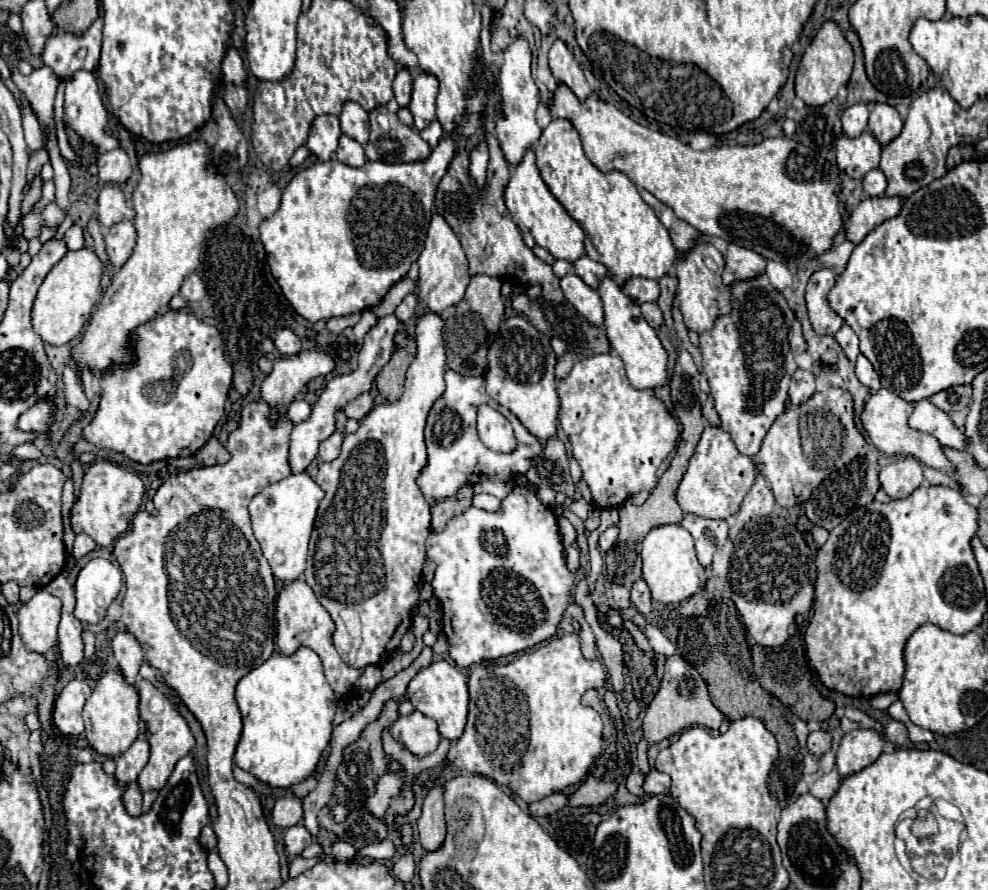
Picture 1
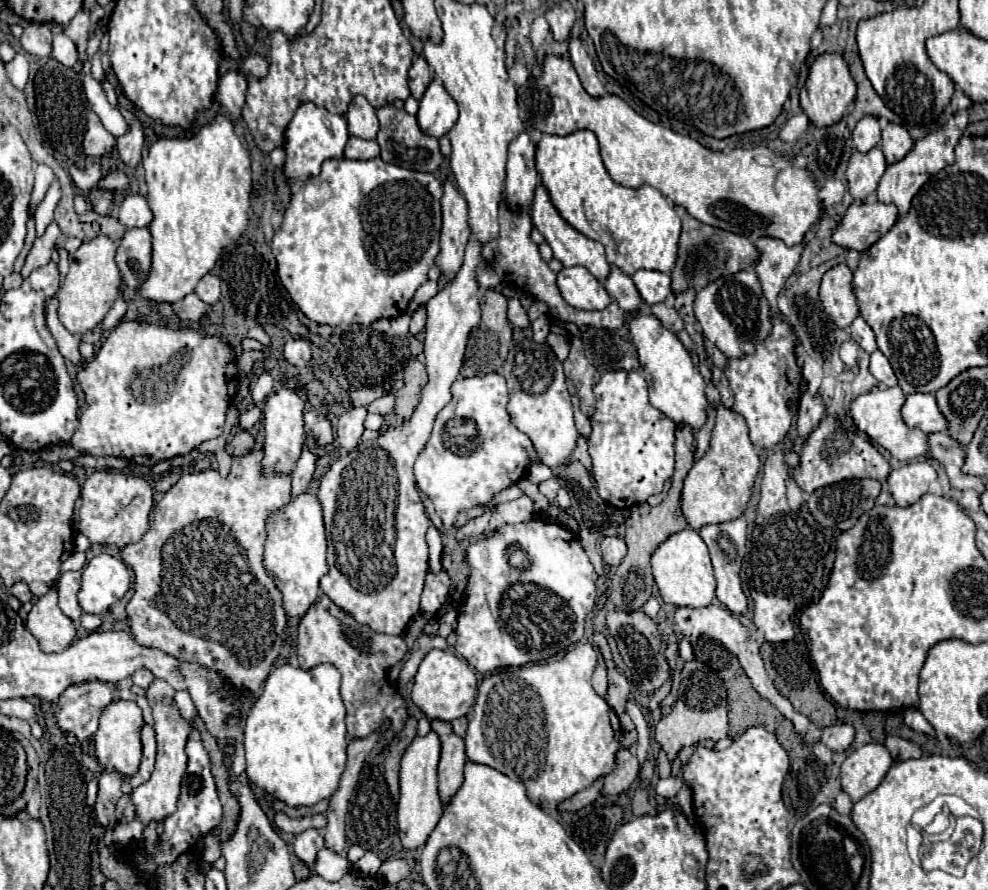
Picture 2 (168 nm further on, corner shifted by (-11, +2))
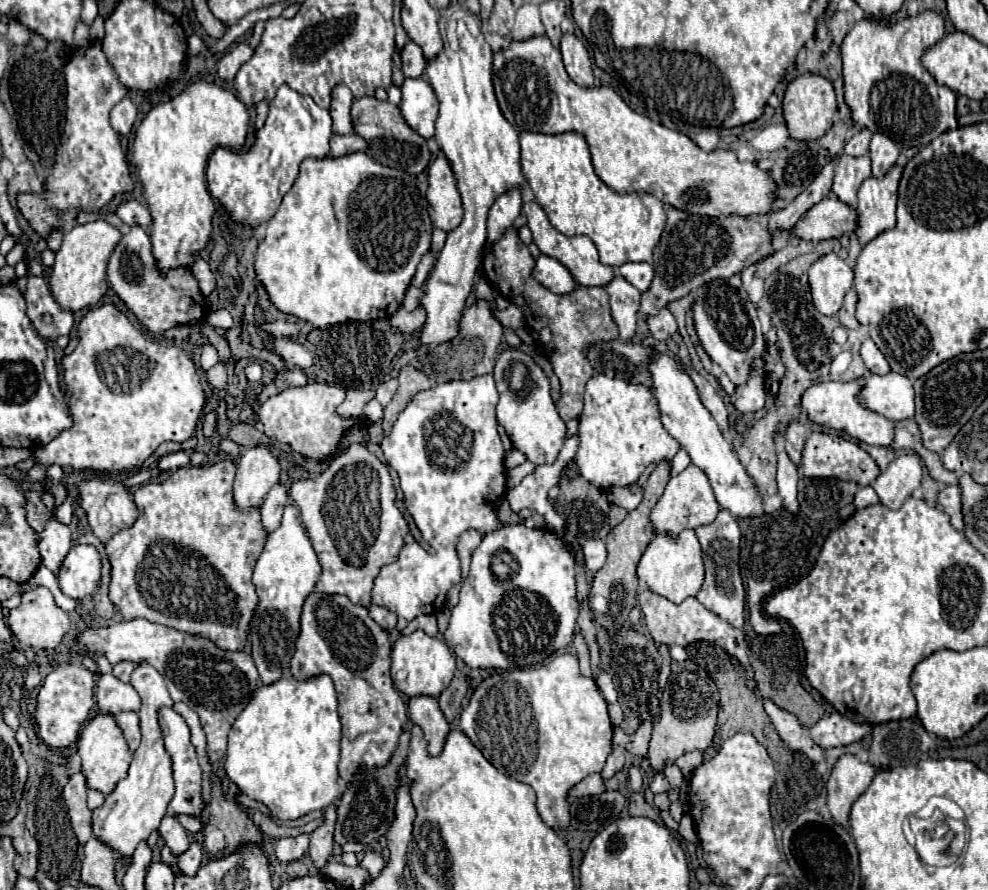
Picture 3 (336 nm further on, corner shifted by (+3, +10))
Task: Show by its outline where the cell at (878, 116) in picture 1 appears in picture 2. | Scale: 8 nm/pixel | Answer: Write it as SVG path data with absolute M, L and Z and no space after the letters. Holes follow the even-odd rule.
M885 123L883 125L883 139L881 139L881 149L885 155L887 165L893 165L901 161L913 147L913 139L909 133L895 123Z

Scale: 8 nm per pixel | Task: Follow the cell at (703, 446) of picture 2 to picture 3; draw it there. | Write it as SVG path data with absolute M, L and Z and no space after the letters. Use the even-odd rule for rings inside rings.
M679 449L677 455L671 459L671 475L681 473L689 463L691 463L689 461L689 453L685 453L685 449Z

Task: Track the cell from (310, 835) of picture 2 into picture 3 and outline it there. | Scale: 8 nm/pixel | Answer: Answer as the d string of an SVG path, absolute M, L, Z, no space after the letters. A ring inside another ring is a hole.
M301 833L297 837L283 837L275 843L275 855L279 861L289 863L295 859L301 859L309 849L309 835Z

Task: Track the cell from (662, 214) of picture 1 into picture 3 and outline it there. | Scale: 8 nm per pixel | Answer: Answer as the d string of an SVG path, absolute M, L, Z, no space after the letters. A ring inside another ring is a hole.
M665 205L665 211L667 225L653 255L655 279L641 297L643 315L655 315L659 309L667 307L667 303L685 297L699 285L713 279L729 279L731 275L747 269L749 265L765 259L771 253L769 231L753 219L739 215L717 219L701 217L679 211L671 205Z

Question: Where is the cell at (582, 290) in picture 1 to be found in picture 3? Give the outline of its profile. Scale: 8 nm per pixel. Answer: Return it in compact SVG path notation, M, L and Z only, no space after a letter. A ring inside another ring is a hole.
M541 255L537 259L533 277L543 287L547 287L549 291L553 291L557 295L567 295L567 293L571 293L571 291L577 289L577 283L575 283L571 271L563 263L559 263L557 259L547 257L547 255Z

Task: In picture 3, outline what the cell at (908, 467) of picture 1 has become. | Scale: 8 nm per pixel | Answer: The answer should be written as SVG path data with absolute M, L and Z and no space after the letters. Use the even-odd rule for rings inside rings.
M905 453L893 459L885 471L871 483L883 505L899 509L903 499L913 493L921 483L921 459L917 453Z

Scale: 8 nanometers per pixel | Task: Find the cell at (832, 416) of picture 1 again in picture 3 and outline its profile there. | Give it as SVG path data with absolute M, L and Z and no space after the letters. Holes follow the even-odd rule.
M815 431L809 435L805 447L803 447L803 459L799 465L799 471L803 477L837 477L837 479L849 479L855 481L859 487L865 487L875 481L879 475L879 467L873 461L873 457L863 451L857 443L845 439L845 437L835 437L823 431Z

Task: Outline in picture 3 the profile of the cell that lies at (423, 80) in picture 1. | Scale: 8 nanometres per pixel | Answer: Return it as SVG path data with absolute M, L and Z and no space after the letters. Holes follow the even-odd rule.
M405 79L401 85L401 113L409 127L421 137L429 139L435 135L435 121L439 113L437 97L425 79Z

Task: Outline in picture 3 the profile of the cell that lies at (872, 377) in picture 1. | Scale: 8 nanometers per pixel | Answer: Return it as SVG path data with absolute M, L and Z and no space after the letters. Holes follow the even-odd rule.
M867 339L867 341L861 345L861 357L863 357L863 363L867 365L867 369L869 369L871 373L885 375L885 373L891 371L887 359L883 357L883 353L877 349L877 345L875 345L871 339Z

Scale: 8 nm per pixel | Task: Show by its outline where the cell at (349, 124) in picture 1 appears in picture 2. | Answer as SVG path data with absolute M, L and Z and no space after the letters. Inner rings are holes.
M353 97L347 113L347 129L351 135L361 139L375 139L379 131L379 119L373 105L365 97Z

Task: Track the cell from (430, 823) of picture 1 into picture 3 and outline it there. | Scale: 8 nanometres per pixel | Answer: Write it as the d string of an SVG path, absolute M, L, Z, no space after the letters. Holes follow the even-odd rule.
M413 697L409 701L409 717L423 729L427 741L427 753L437 755L445 747L445 737L451 727L445 721L435 697Z

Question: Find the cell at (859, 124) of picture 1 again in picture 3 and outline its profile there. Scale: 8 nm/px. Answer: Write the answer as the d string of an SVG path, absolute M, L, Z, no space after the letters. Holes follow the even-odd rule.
M859 129L853 133L851 139L847 139L845 143L845 153L847 155L865 155L869 149L869 141L871 141L871 131L869 129Z

